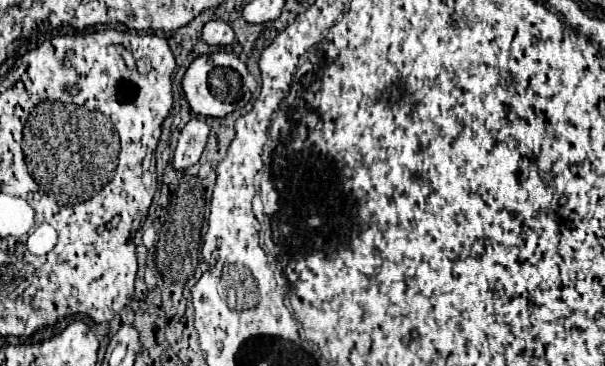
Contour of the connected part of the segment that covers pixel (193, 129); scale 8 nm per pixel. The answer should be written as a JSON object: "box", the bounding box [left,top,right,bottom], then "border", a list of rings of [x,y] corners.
{"box":[173,119,211,169],"border":[[[191,119],[179,135],[179,143],[177,143],[175,157],[173,157],[173,167],[187,169],[187,167],[195,165],[207,145],[209,135],[211,135],[211,129],[205,121]]]}

